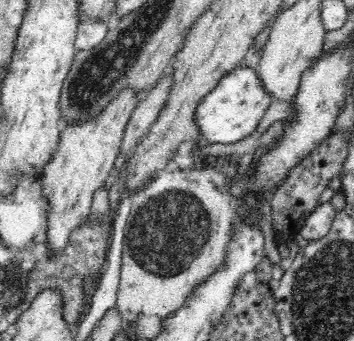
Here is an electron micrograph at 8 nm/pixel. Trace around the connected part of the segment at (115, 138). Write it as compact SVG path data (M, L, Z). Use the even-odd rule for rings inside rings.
M124 90L123 94L111 101L101 113L101 116L98 116L95 120L84 122L79 126L62 127L57 150L39 178L40 196L44 198L44 208L46 208L47 229L43 242L48 249L48 259L57 260L57 257L64 252L68 245L70 233L89 215L94 193L106 183L106 179L111 175L110 172L114 163L116 163L116 157L118 157L122 133L124 133L130 114L138 102L136 96L132 96L132 92Z

